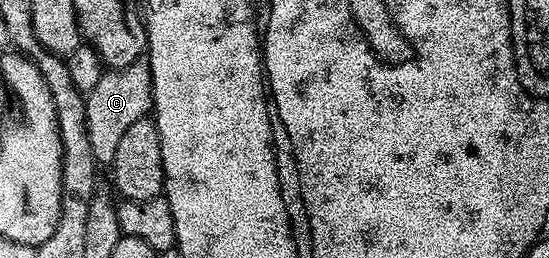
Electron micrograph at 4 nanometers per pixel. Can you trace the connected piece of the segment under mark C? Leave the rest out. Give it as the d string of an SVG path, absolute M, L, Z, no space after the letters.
M139 59L128 63L128 67L106 69L100 83L96 83L96 87L92 87L92 91L85 94L85 98L86 126L88 139L92 142L92 155L99 166L113 166L120 138L128 132L128 127L132 127L132 123L136 123L136 119L151 112L154 96L149 60Z

